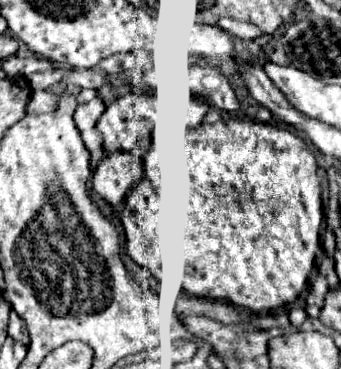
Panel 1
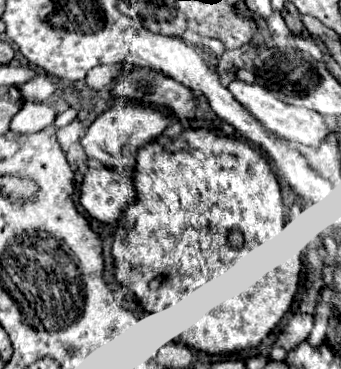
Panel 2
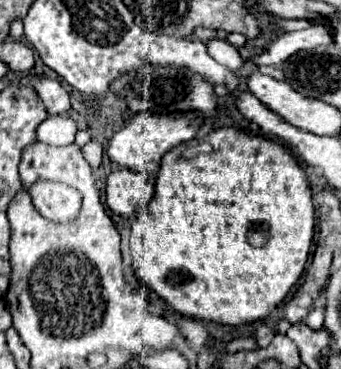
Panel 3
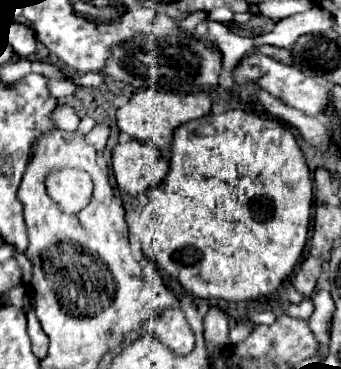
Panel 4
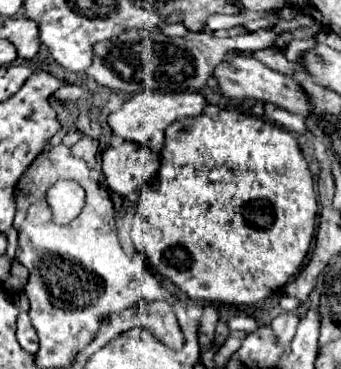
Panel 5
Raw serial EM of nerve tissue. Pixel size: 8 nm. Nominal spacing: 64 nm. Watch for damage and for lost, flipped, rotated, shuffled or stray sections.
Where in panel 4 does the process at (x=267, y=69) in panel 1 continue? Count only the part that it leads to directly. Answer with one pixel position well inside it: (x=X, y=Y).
(x=291, y=86)

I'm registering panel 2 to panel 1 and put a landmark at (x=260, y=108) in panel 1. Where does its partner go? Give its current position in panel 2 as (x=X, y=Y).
(x=223, y=124)

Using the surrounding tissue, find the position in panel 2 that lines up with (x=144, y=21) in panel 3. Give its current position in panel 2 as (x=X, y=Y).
(x=128, y=10)

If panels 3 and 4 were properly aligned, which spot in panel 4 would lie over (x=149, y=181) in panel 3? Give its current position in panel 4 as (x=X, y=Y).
(x=159, y=158)

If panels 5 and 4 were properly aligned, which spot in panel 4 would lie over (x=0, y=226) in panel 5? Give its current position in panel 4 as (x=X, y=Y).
(x=11, y=225)

